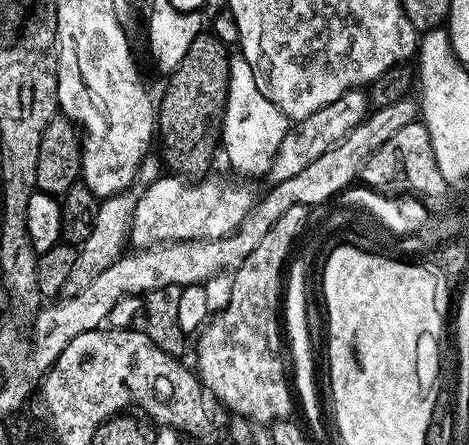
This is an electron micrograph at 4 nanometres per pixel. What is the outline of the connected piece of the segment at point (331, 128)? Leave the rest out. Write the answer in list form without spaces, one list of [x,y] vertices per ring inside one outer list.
[[[361,89],[348,90],[342,97],[332,101],[330,105],[323,106],[309,117],[299,120],[287,131],[286,137],[282,139],[282,144],[275,151],[274,161],[268,170],[268,179],[271,184],[281,183],[290,180],[297,173],[302,173],[302,169],[316,161],[322,153],[326,153],[338,141],[344,139],[350,129],[356,128],[369,111],[367,94]]]

